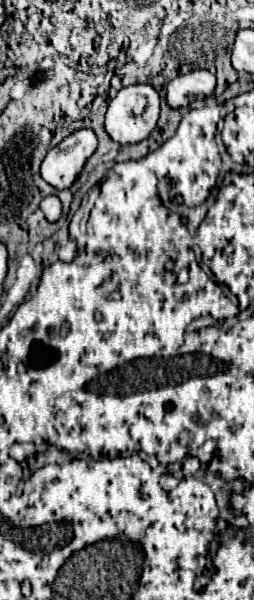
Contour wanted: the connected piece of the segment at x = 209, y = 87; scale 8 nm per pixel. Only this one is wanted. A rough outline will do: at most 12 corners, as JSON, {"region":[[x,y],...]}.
{"region":[[209,71],[179,75],[167,85],[171,109],[189,107],[211,95],[215,77]]}

